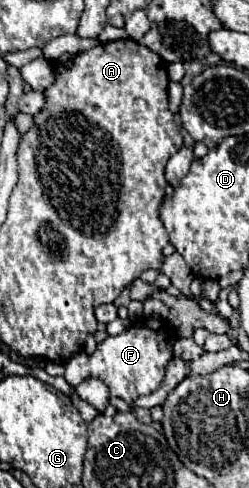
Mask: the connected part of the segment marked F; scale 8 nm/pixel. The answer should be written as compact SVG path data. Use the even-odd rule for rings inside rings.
M147 317L139 323L133 323L123 333L115 337L107 337L107 341L99 343L95 351L95 363L91 363L91 357L85 351L73 355L65 363L63 377L71 387L77 387L87 377L99 377L109 387L111 397L119 397L127 403L133 403L137 397L149 395L161 387L165 377L165 367L173 359L173 341L175 341L173 333L167 331L159 319ZM97 353L99 353L99 363L97 363ZM105 355L107 355L107 369L105 369Z

